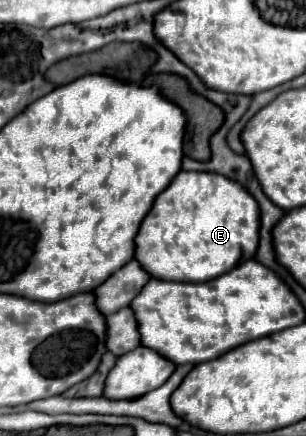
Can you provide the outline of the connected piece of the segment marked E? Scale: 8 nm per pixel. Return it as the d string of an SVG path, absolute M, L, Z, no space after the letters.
M180 171L174 181L162 191L150 213L144 217L136 235L136 259L150 269L156 279L168 281L208 281L222 273L228 273L242 261L250 261L256 255L260 241L260 207L256 199L236 181L200 171Z

